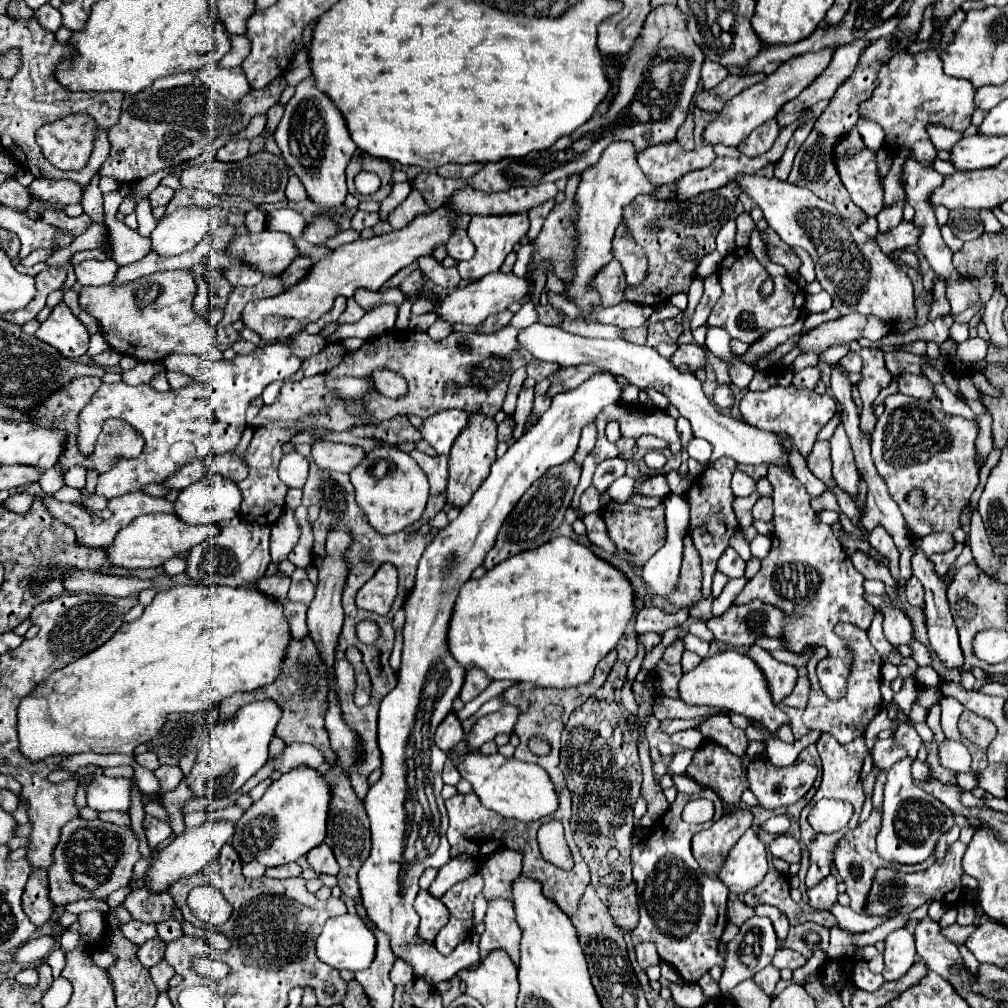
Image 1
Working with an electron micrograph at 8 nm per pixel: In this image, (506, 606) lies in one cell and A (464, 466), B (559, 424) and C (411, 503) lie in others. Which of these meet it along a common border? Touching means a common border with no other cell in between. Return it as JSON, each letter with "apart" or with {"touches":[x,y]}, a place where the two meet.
{"A":"apart","B":{"touches":[448,627]},"C":"apart"}

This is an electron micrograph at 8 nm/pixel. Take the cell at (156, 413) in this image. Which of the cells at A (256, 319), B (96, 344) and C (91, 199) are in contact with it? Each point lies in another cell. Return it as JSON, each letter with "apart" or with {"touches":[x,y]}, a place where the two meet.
{"A":{"touches":[277,340]},"B":"apart","C":"apart"}

